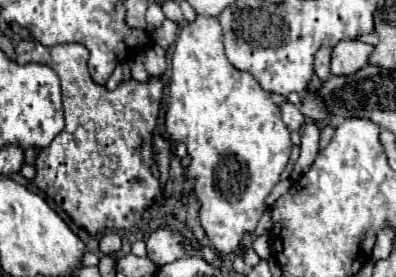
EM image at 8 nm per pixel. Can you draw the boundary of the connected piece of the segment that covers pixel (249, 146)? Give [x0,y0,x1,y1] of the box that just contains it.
[165,16,291,254]

